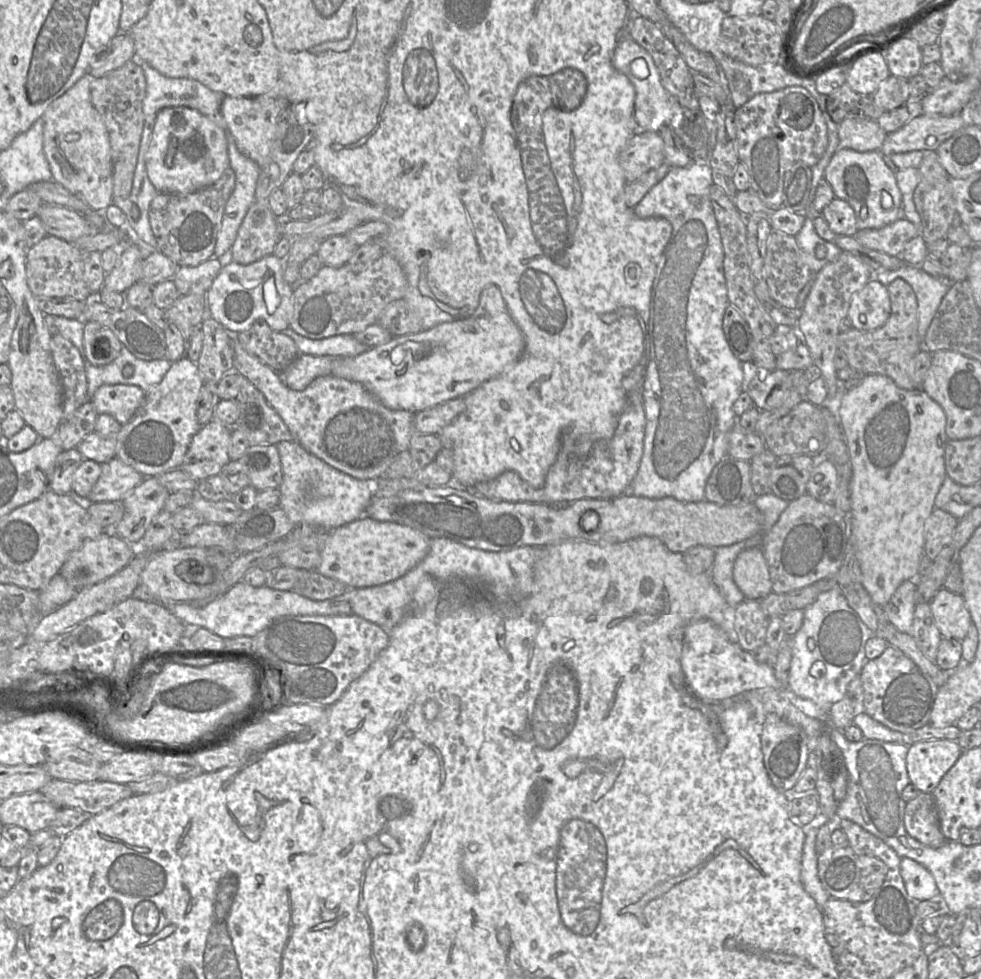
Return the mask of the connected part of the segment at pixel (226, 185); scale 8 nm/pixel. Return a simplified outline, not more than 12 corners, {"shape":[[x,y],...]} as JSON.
{"shape":[[228,167],[191,194],[158,193],[148,217],[180,267],[214,257],[234,186]]}

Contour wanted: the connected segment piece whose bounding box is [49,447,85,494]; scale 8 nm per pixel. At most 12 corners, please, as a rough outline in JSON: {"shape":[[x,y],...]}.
{"shape":[[76,447],[55,460],[49,490],[72,493],[73,475],[84,459]]}

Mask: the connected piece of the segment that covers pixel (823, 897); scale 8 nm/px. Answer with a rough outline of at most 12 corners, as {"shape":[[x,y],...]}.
{"shape":[[804,827],[801,881],[819,908],[831,897],[818,876],[819,827]]}

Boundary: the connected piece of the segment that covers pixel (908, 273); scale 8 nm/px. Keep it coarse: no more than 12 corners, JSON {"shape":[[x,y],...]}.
{"shape":[[920,266],[873,270],[886,287],[906,281],[918,305],[918,335],[923,340],[952,283]]}

